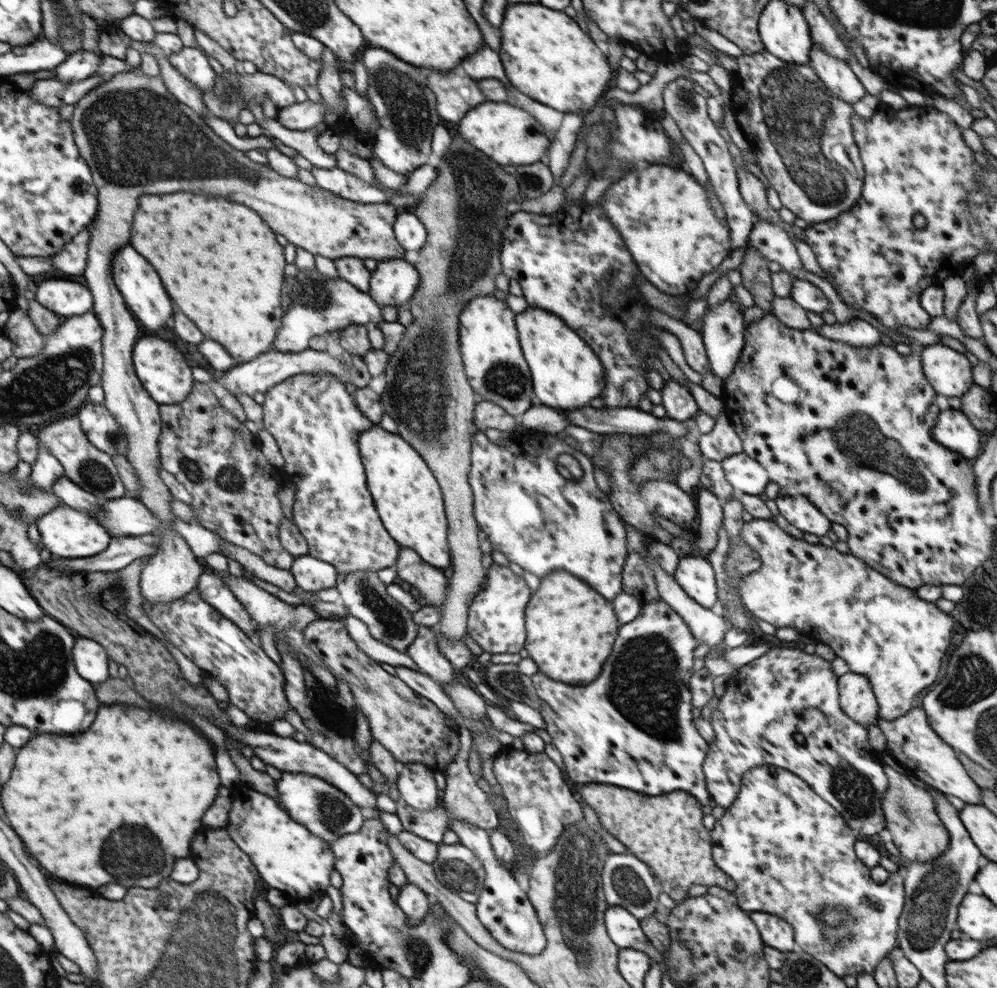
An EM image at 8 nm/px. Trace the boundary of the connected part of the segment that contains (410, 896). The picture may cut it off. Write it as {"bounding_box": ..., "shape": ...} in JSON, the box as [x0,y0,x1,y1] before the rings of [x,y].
{"bounding_box":[397,883,429,927],"shape":[[[406,883],[398,894],[397,904],[408,927],[419,925],[429,912],[428,895],[412,883]]]}

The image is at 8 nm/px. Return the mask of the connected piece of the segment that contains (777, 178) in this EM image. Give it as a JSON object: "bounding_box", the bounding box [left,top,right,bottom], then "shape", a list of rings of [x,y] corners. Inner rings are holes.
{"bounding_box":[731,50,865,225],"shape":[[[767,50],[740,55],[736,64],[738,70],[731,72],[731,108],[757,165],[778,193],[782,205],[810,225],[823,223],[851,210],[860,199],[865,183],[865,170],[851,129],[851,116],[855,113],[852,105],[836,98],[809,64],[784,62]],[[837,142],[852,162],[854,172],[838,164],[829,153]]]}

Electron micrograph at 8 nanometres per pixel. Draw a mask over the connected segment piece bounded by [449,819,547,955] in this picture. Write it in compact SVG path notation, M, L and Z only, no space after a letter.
M452 819L449 828L457 833L459 842L475 852L483 862L486 874L484 888L481 889L475 905L480 922L497 940L500 948L525 955L539 955L544 950L547 940L537 912L528 899L525 885L511 873L510 868L496 858L487 830L458 819Z

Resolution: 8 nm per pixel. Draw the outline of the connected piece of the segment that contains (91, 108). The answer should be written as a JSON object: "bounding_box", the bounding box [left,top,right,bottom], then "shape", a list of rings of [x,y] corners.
{"bounding_box":[70,67,405,524],"shape":[[[129,67],[124,72],[110,75],[98,88],[92,88],[84,98],[76,102],[70,122],[72,132],[75,133],[75,144],[86,160],[92,172],[92,180],[98,189],[98,211],[95,220],[88,226],[92,227],[93,231],[87,250],[86,269],[81,279],[88,284],[92,296],[95,296],[94,313],[99,317],[100,324],[104,325],[103,404],[111,410],[116,422],[123,428],[124,436],[127,436],[128,452],[125,457],[135,470],[141,486],[139,501],[144,503],[158,520],[171,524],[176,519],[171,509],[173,496],[158,475],[159,439],[162,437],[163,421],[159,414],[159,404],[143,387],[135,366],[132,366],[132,348],[135,348],[140,328],[134,316],[128,312],[123,293],[119,291],[114,278],[114,256],[124,244],[130,242],[130,220],[134,218],[134,212],[138,208],[138,196],[170,194],[178,190],[190,190],[194,194],[228,196],[230,200],[248,204],[248,208],[256,208],[256,212],[260,212],[260,216],[268,220],[268,226],[274,232],[286,236],[290,244],[333,261],[342,257],[374,258],[377,261],[404,259],[405,248],[398,242],[393,231],[396,217],[399,215],[395,207],[389,203],[354,203],[320,188],[317,184],[309,185],[294,178],[281,176],[269,168],[268,164],[252,162],[244,152],[232,148],[228,142],[216,136],[199,113],[186,106],[170,91],[161,75],[150,77],[144,75],[140,69],[134,70]]]}

